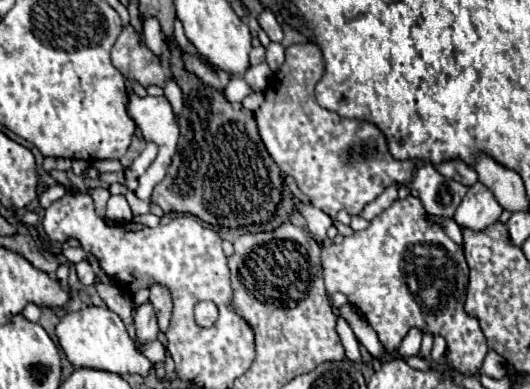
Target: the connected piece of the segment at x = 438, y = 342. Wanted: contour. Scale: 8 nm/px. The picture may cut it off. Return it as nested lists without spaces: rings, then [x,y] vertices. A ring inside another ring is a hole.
[[[438,335],[434,337],[433,347],[430,353],[431,360],[440,361],[444,352],[446,351],[446,340],[444,337]]]

